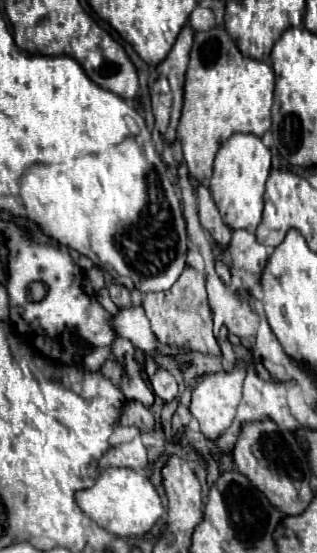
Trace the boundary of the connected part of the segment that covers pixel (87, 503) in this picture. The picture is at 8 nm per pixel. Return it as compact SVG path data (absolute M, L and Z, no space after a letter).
M102 470L98 482L90 490L82 490L76 494L78 504L82 506L84 514L94 518L98 526L116 534L116 536L144 536L156 526L162 516L166 514L166 506L158 494L158 488L150 482L144 470Z

